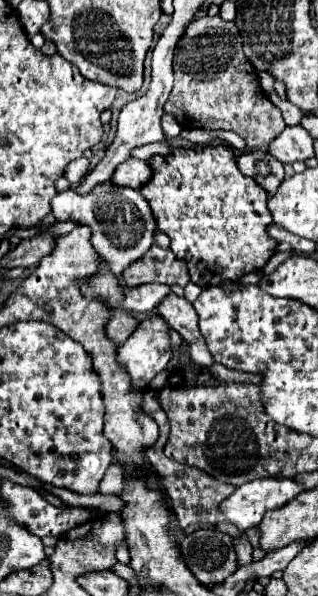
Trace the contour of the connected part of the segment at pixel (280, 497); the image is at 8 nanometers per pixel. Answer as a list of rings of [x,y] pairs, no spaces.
[[[288,478],[252,480],[244,486],[238,486],[234,494],[220,504],[220,512],[238,530],[246,532],[248,528],[260,524],[264,512],[284,506],[284,502],[290,502],[300,492],[302,486]]]

